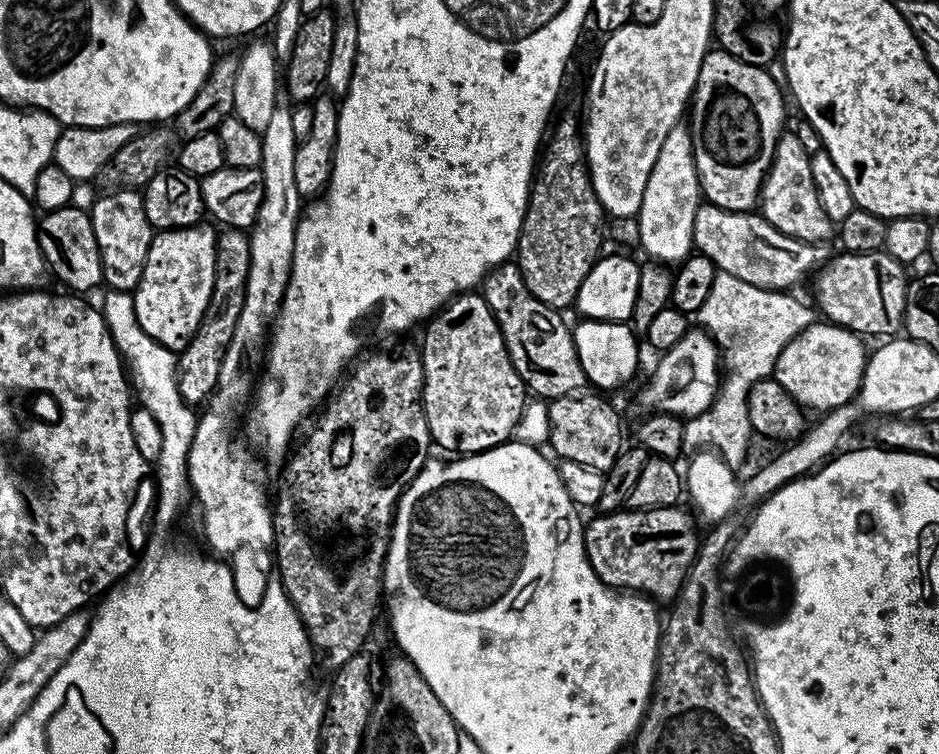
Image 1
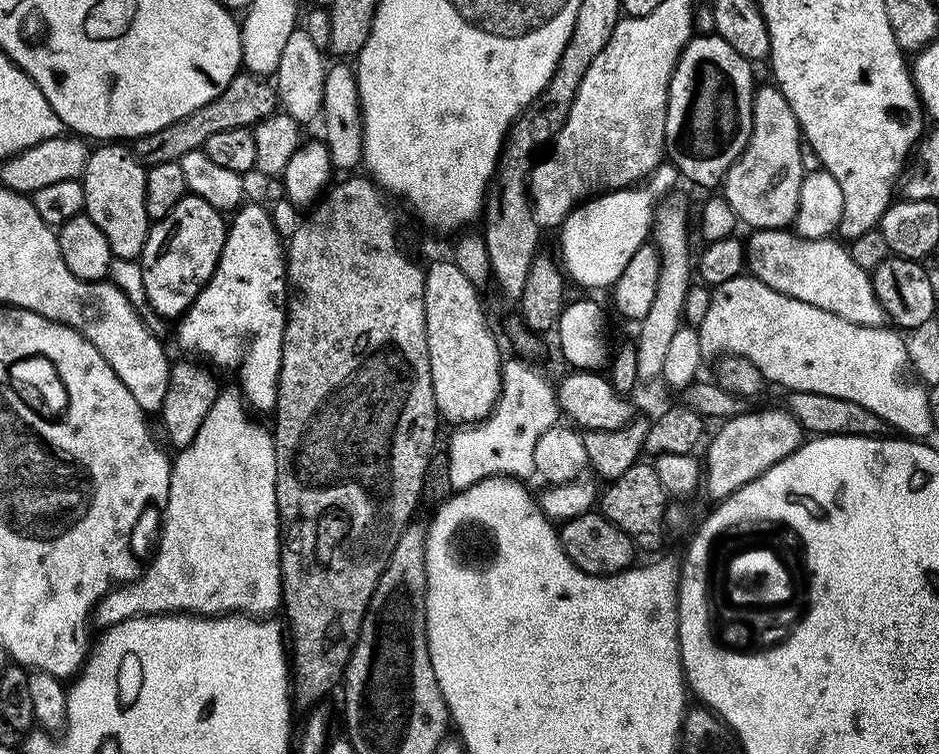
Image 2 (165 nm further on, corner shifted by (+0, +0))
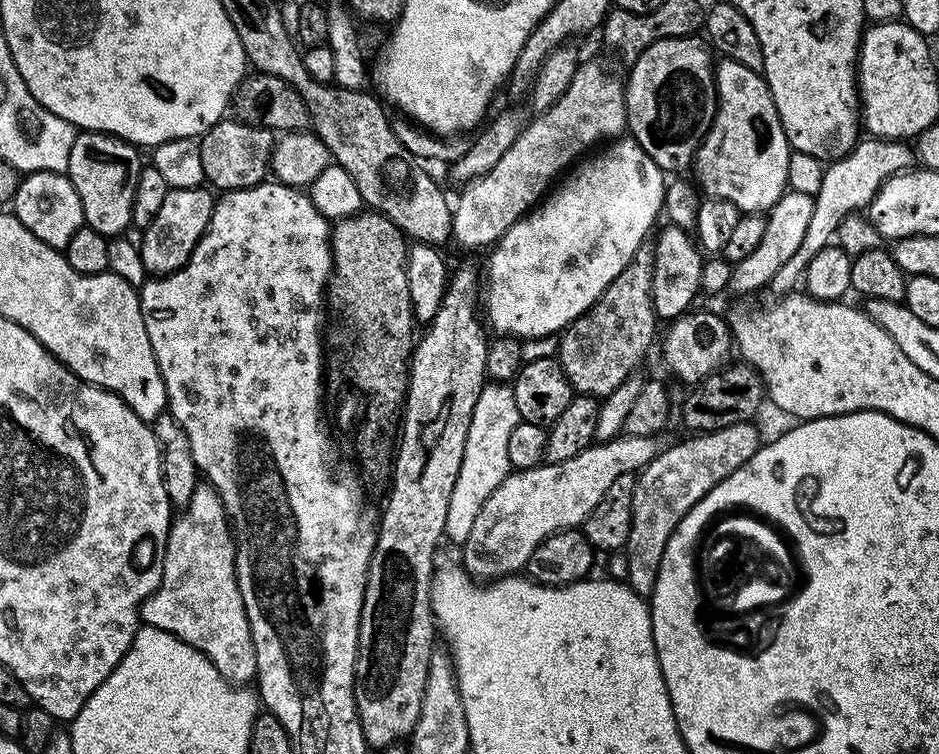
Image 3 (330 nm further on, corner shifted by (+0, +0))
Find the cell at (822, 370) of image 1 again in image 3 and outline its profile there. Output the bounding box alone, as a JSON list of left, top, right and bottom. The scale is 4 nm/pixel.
[626,423,762,598]

